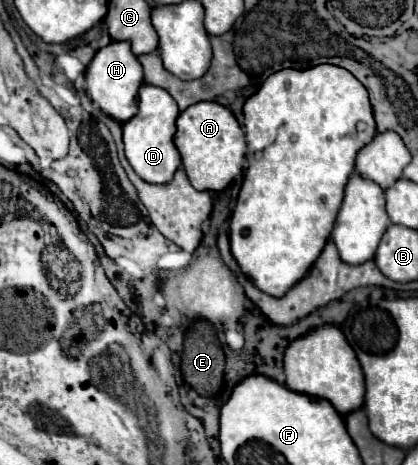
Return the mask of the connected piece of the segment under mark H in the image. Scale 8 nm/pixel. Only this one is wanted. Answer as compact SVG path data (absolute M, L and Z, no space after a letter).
M112 41L100 49L86 69L86 93L114 121L126 123L138 113L138 89L142 85L142 65L130 51L128 41Z

